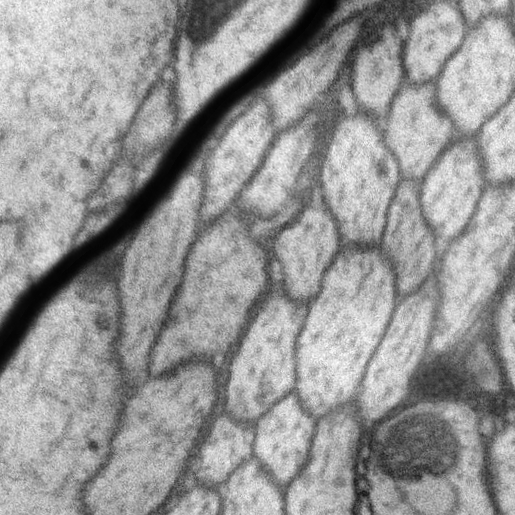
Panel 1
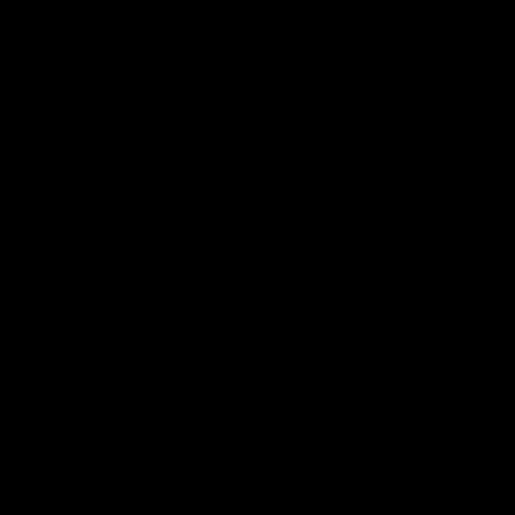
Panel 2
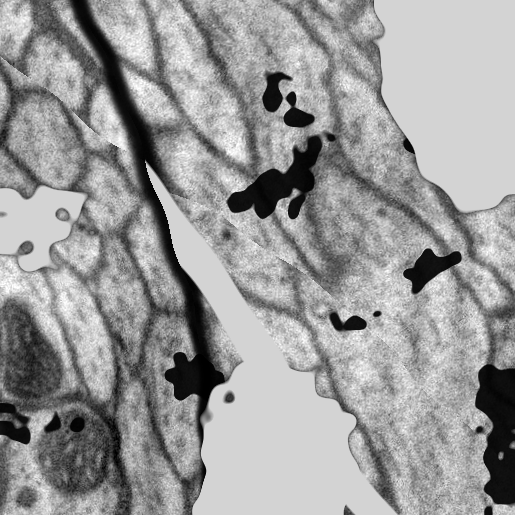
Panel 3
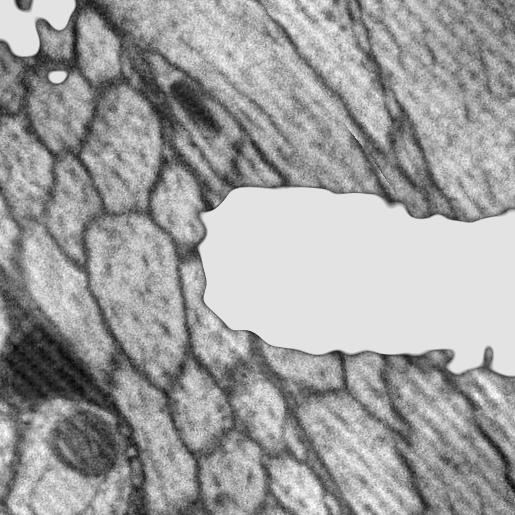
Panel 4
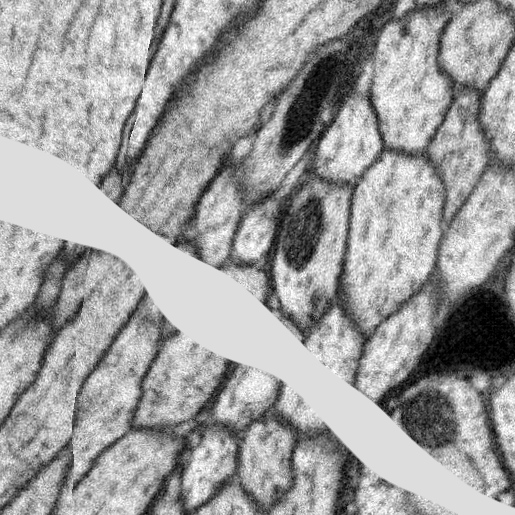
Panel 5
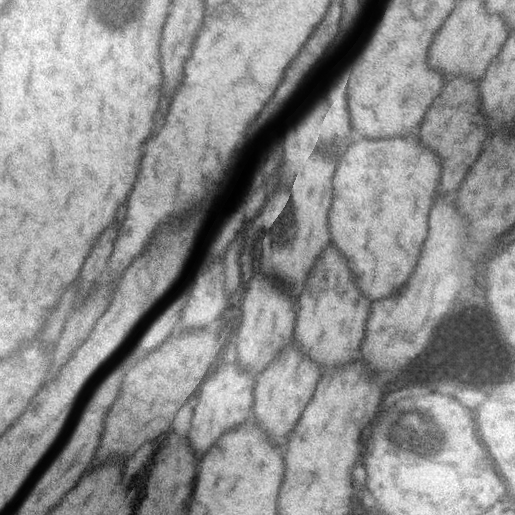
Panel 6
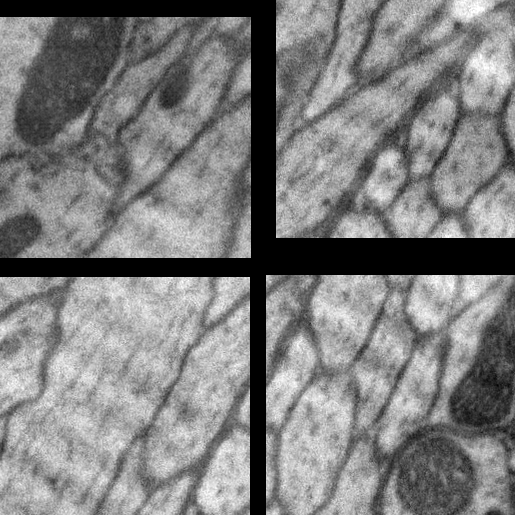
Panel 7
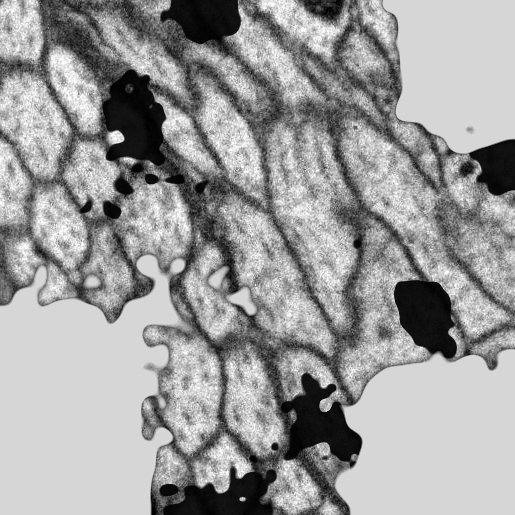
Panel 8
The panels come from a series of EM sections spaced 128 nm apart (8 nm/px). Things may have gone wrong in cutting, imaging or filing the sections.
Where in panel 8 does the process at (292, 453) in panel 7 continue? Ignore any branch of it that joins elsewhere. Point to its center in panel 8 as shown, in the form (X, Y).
(184, 372)

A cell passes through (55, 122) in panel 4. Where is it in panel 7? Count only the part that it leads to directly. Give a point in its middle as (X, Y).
(412, 218)

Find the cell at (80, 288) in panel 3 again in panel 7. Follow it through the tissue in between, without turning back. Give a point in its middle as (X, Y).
(417, 387)

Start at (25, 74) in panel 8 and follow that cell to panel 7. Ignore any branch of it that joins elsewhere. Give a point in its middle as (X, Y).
(478, 151)

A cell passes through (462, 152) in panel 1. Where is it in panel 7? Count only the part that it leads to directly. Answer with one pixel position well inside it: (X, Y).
(429, 300)

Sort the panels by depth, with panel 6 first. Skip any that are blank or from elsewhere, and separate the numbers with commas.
6, 5, 4, 1, 8, 3, 7

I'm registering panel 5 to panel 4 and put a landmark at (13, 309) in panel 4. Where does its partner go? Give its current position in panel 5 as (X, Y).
(507, 280)

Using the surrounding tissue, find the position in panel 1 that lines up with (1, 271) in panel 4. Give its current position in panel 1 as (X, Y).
(494, 272)

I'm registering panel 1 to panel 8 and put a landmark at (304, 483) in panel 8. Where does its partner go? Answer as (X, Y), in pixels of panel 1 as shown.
(201, 475)

